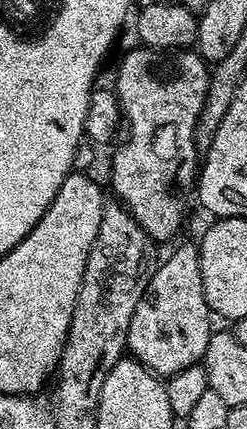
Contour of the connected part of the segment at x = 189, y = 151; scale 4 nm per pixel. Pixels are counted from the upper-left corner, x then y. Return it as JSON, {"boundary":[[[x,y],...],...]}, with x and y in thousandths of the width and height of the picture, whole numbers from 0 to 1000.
{"boundary":[[[551,105],[538,119],[510,121],[470,166],[462,219],[486,242],[518,326],[474,347],[453,371],[453,445],[474,455],[457,457],[514,483],[603,552],[636,562],[688,555],[741,524],[761,462],[773,455],[781,462],[802,427],[794,294],[834,235],[846,172],[846,149],[789,114],[636,119],[579,105]]]}

